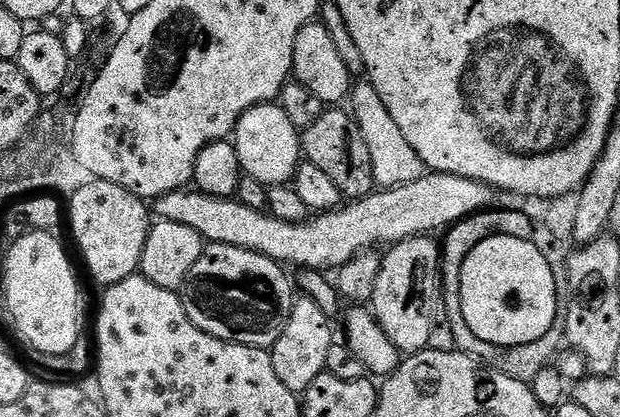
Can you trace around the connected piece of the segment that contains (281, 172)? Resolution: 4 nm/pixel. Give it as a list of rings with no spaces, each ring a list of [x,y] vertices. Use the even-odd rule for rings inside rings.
[[[278,102],[262,103],[249,109],[237,121],[233,132],[239,163],[244,175],[257,177],[270,189],[290,184],[301,162],[301,131],[285,117],[285,109]]]

